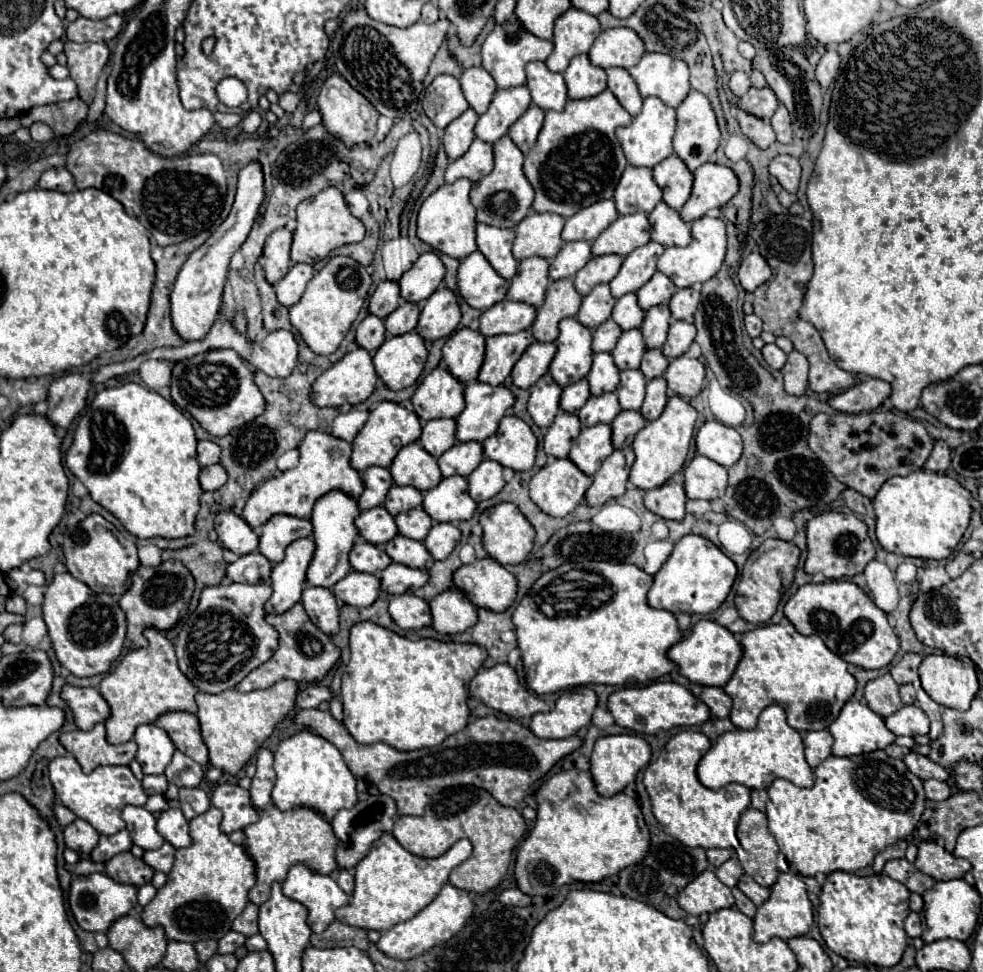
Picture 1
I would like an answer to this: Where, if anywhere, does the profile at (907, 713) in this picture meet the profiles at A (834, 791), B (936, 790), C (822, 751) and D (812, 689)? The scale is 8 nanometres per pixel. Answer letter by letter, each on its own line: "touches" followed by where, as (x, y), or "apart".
A: apart
B: apart
C: apart
D: apart

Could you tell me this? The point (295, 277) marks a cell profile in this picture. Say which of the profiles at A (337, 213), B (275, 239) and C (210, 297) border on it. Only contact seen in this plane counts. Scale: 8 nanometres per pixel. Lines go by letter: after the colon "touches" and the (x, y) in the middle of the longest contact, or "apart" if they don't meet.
A: touches (302, 262)
B: touches (284, 276)
C: apart

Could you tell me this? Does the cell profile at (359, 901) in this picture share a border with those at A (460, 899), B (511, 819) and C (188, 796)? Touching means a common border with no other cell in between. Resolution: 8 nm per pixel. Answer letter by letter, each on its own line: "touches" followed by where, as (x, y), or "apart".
A: touches (418, 912)
B: touches (440, 854)
C: apart

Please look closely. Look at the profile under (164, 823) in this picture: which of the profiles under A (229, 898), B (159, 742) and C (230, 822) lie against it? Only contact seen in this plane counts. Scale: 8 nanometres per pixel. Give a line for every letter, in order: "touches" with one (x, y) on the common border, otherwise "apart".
A: touches (190, 837)
B: apart
C: apart

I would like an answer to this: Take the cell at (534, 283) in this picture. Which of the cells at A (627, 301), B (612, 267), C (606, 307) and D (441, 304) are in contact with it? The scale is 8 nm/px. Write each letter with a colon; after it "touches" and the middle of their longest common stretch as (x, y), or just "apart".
A: apart
B: apart
C: apart
D: apart

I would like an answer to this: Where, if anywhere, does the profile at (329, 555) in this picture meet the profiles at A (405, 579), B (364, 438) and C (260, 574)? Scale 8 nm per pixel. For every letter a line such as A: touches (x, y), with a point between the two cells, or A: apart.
A: apart
B: apart
C: apart

